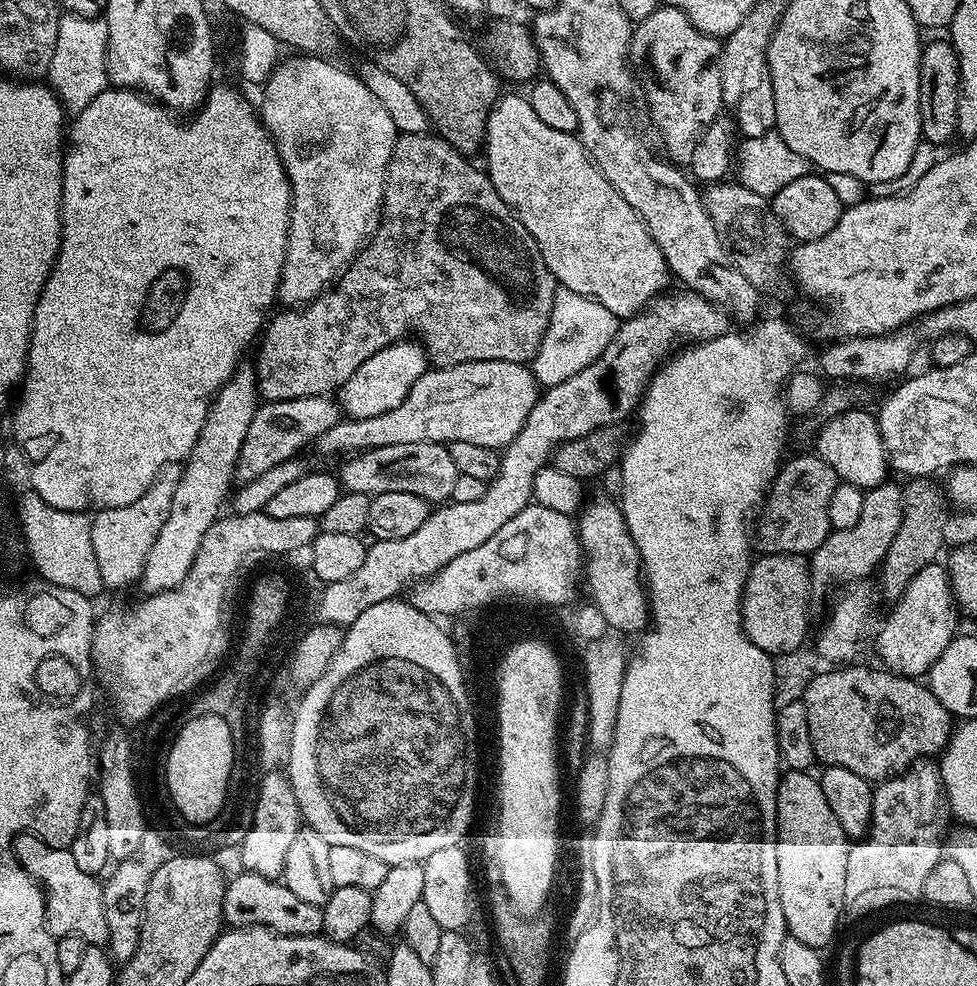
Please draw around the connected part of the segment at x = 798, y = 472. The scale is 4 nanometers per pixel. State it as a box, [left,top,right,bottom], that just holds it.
[754,454,838,557]

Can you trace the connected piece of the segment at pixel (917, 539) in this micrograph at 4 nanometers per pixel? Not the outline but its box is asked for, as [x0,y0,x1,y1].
[878,478,950,602]

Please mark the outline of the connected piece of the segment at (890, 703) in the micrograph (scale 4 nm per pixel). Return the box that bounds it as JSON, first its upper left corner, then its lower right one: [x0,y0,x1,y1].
[803,666,954,782]

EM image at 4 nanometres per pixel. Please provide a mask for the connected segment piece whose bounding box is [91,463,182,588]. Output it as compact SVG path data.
M167 464L156 477L156 483L152 484L146 494L142 494L137 502L132 502L130 506L99 509L93 515L91 519L92 545L98 561L101 580L105 587L118 588L134 580L139 581L143 577L145 556L154 544L154 539L158 538L158 533L162 530L167 515L170 514L170 512L164 512L164 504L156 504L156 500L152 500L152 492L156 492L156 484L164 484L164 488L168 488L168 492L174 492L181 480L181 470L180 464Z

